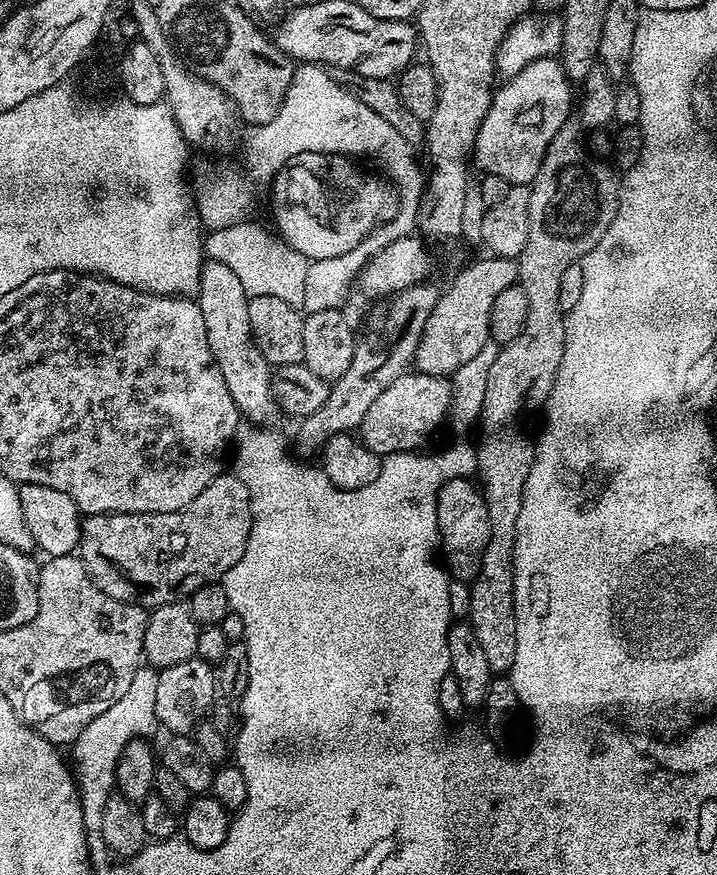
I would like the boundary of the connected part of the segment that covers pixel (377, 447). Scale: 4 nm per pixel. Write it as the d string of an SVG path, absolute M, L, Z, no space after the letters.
M409 370L404 375L394 378L394 382L390 382L390 386L386 386L386 390L382 390L382 394L378 394L378 398L371 403L370 410L366 410L366 418L362 418L362 422L360 423L358 439L374 455L381 458L387 458L387 456L395 452L414 452L423 449L427 445L424 443L427 442L428 435L443 420L445 423L453 403L454 388L445 377L431 376L430 374L422 374L415 370Z

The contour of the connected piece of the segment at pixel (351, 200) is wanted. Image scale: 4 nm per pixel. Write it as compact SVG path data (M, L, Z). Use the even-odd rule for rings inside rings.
M307 152L287 160L272 180L272 220L289 247L309 262L335 258L354 249L369 233L372 220L384 212L378 195L364 201L364 176L347 156Z

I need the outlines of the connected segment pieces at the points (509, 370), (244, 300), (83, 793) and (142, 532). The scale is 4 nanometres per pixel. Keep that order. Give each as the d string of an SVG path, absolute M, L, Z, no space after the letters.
M569 122L562 126L562 130L558 130L556 137L550 142L550 146L546 150L546 154L542 158L542 166L538 166L538 174L533 178L530 185L530 238L526 238L526 250L522 250L522 254L518 257L518 280L519 283L526 290L526 298L530 298L530 314L526 318L526 326L522 330L522 334L518 338L514 338L514 342L503 345L498 354L498 358L494 358L494 366L490 369L490 378L486 378L486 402L484 409L480 411L480 419L478 421L478 428L480 427L480 440L478 439L478 447L474 457L474 468L478 473L480 472L479 483L482 485L484 494L484 501L486 502L486 510L490 518L490 538L488 545L484 551L482 558L482 566L480 573L476 579L471 581L471 594L470 594L470 608L467 619L472 625L474 635L478 637L478 643L482 645L482 654L486 658L486 666L492 671L493 674L508 674L511 673L514 666L514 654L516 653L516 615L514 614L514 586L512 585L512 562L514 559L514 549L516 546L516 523L518 522L518 510L522 506L522 490L526 478L532 469L532 457L534 455L534 444L530 439L524 437L524 424L520 420L527 418L531 412L539 413L544 405L548 402L548 395L554 386L554 378L558 374L558 366L562 362L562 350L564 349L564 321L566 313L558 306L558 286L562 283L562 274L566 271L566 266L574 266L575 264L583 261L584 255L590 250L598 248L602 234L606 234L606 230L610 230L610 222L616 220L616 203L620 200L620 184L618 183L618 176L611 167L607 168L603 159L597 158L593 153L589 152L585 141L582 139L582 128L579 123Z
M209 259L201 263L198 303L202 318L206 322L210 354L226 382L226 390L230 390L230 398L234 398L241 417L248 419L249 416L253 425L268 426L273 423L271 420L278 416L278 409L276 399L272 396L270 366L252 340L249 299L246 290L242 290L242 282L238 282L230 266Z
M151 666L137 668L134 678L127 688L126 694L110 706L110 710L102 710L98 718L91 720L76 735L70 751L76 759L74 778L78 783L82 818L85 825L92 820L100 820L102 810L109 796L113 795L116 783L116 764L120 761L122 750L132 740L151 737L152 728L157 727L154 697L158 695L158 671Z
M221 474L182 510L173 512L107 512L88 516L80 526L78 555L92 581L110 598L141 606L175 604L203 584L217 583L240 563L254 523L252 499L234 474Z

